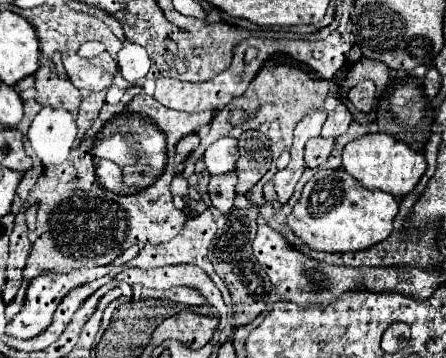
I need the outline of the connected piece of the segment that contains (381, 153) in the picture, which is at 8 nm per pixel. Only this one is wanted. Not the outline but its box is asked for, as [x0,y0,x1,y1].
[343,133,427,197]

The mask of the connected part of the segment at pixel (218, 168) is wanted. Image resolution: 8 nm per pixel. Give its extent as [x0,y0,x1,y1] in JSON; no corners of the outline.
[203,137,239,175]

